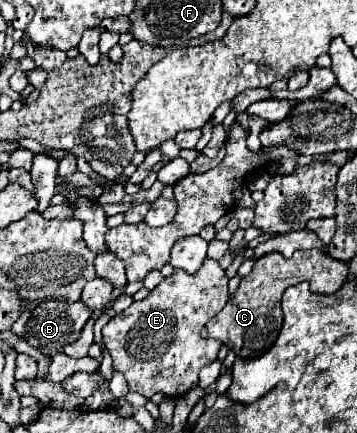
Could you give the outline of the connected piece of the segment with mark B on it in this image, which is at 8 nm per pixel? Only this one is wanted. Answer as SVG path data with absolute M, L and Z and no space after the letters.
M43 301L33 311L25 325L23 339L45 355L63 351L67 343L77 341L91 311L81 303Z

